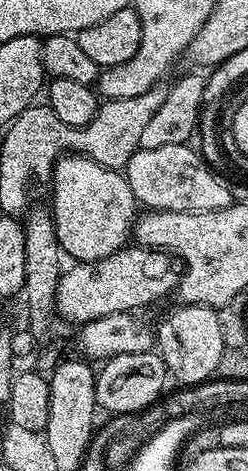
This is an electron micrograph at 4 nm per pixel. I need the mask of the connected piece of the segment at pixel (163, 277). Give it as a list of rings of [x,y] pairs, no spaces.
[[[126,245],[111,257],[94,263],[72,264],[73,268],[62,270],[54,301],[56,314],[69,323],[82,325],[107,317],[108,314],[136,312],[136,307],[157,303],[164,295],[172,296],[181,283],[187,268],[179,256],[156,247]]]

